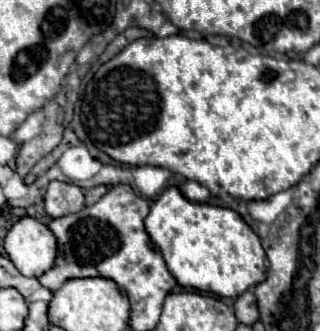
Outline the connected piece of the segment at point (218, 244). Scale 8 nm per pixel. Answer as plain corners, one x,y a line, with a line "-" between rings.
170,186
152,204
144,226
160,248
170,274
184,288
236,298
266,278
266,254
258,234
230,208
190,202
176,186

